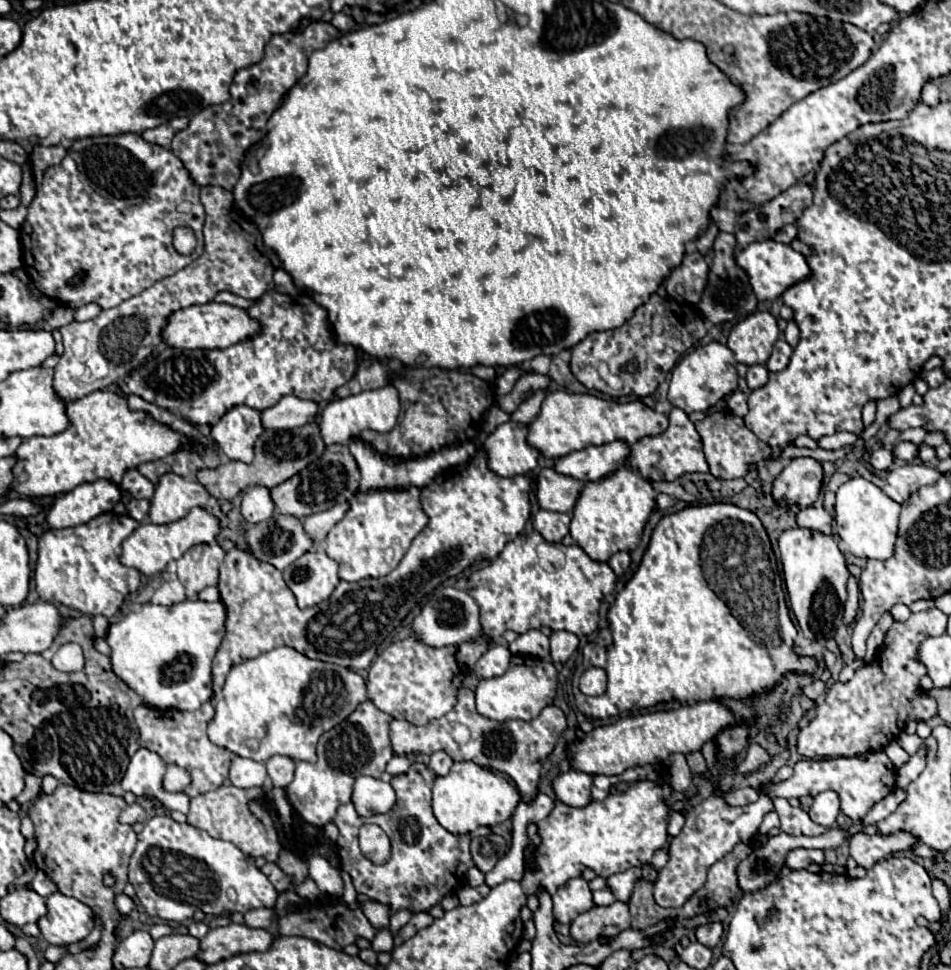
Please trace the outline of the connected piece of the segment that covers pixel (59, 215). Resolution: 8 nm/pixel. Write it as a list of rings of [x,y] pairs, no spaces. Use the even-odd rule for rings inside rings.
[[[139,134],[97,136],[77,142],[97,144],[99,154],[67,154],[59,166],[47,168],[47,174],[29,204],[27,220],[19,230],[23,270],[41,294],[67,308],[79,308],[91,302],[101,308],[113,308],[123,300],[141,294],[157,280],[189,266],[203,254],[205,210],[199,200],[199,188],[191,182],[185,166],[163,146],[143,142]],[[177,226],[187,226],[197,236],[197,248],[189,256],[181,256],[173,248],[171,240]]]

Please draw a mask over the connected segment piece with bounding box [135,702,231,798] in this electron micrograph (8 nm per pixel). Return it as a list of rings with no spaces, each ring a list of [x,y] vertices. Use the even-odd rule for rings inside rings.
[[[205,702],[201,708],[197,708],[193,712],[159,710],[159,708],[151,708],[145,704],[135,708],[135,722],[137,722],[139,734],[141,734],[139,744],[143,748],[159,754],[165,762],[173,762],[173,764],[183,766],[191,774],[193,782],[185,790],[185,794],[189,794],[191,798],[197,794],[217,790],[229,778],[231,752],[211,744],[207,738],[207,724],[213,718],[213,714],[215,714],[215,710],[213,710],[211,702]]]

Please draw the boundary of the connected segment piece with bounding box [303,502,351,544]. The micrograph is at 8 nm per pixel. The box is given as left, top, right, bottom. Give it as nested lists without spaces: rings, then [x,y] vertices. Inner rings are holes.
[[[343,502],[343,504],[335,504],[333,508],[325,510],[325,512],[319,512],[319,514],[313,514],[313,516],[307,516],[305,518],[305,530],[307,534],[311,534],[311,538],[315,538],[315,544],[323,542],[325,536],[329,534],[329,530],[345,518],[345,514],[349,512],[351,508],[351,502]]]

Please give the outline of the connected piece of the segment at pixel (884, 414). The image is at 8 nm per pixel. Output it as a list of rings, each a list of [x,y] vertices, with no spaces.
[[[891,396],[891,398],[885,398],[885,400],[877,400],[877,420],[871,425],[864,429],[862,438],[865,441],[869,441],[877,432],[881,426],[887,422],[889,416],[893,416],[897,410],[899,410],[899,400],[897,396]]]

